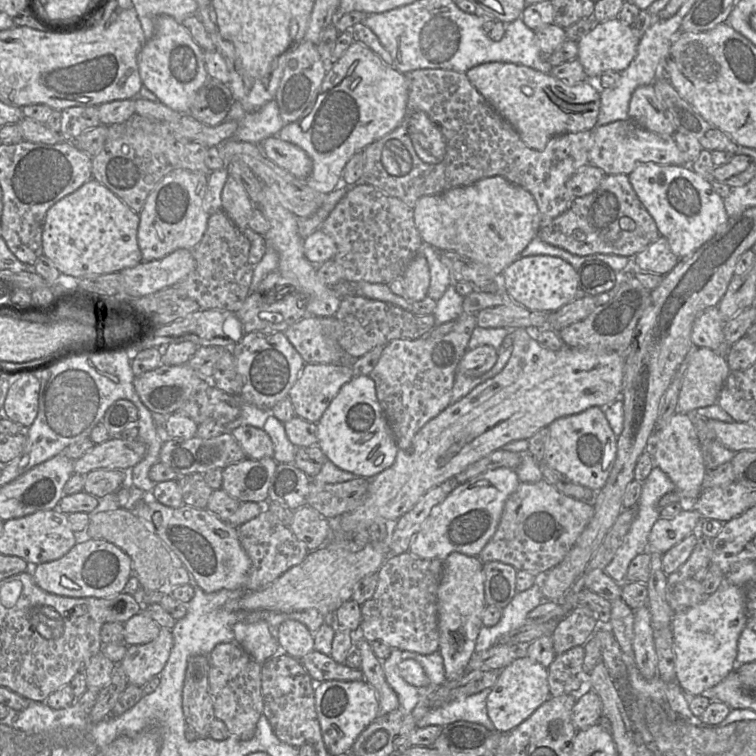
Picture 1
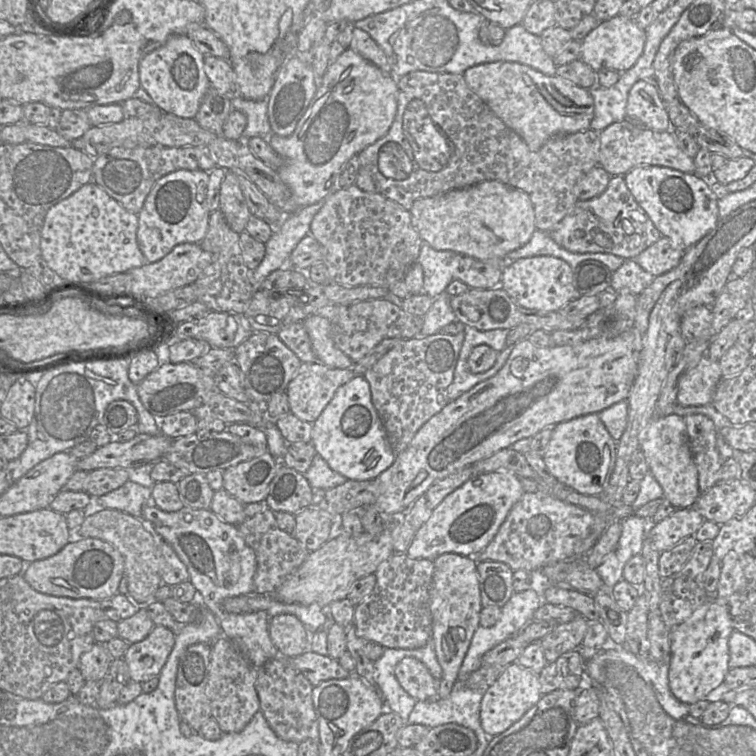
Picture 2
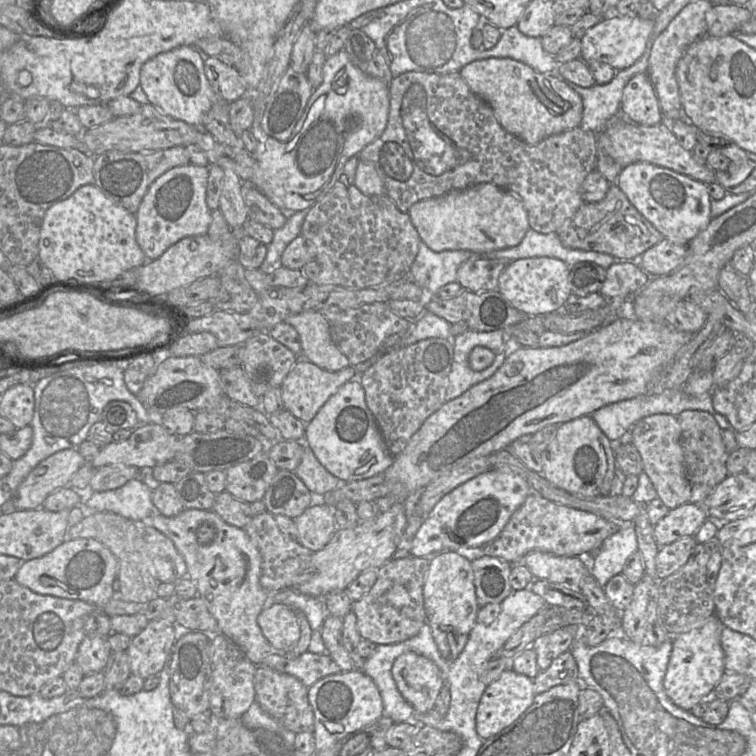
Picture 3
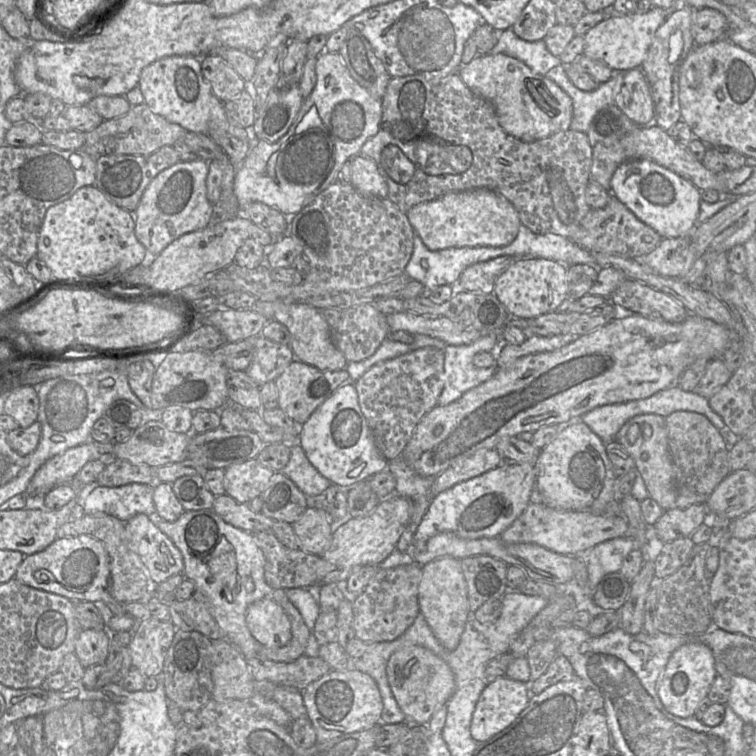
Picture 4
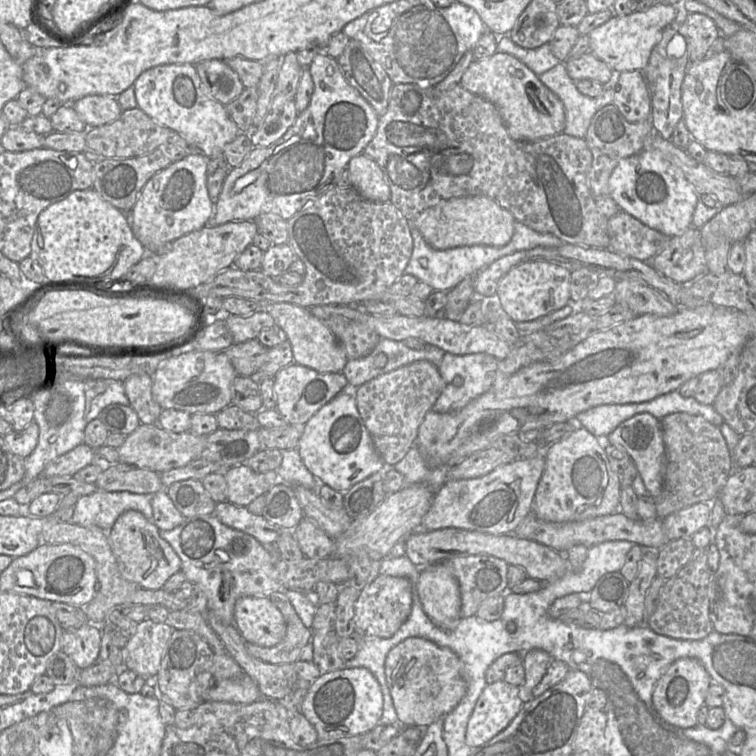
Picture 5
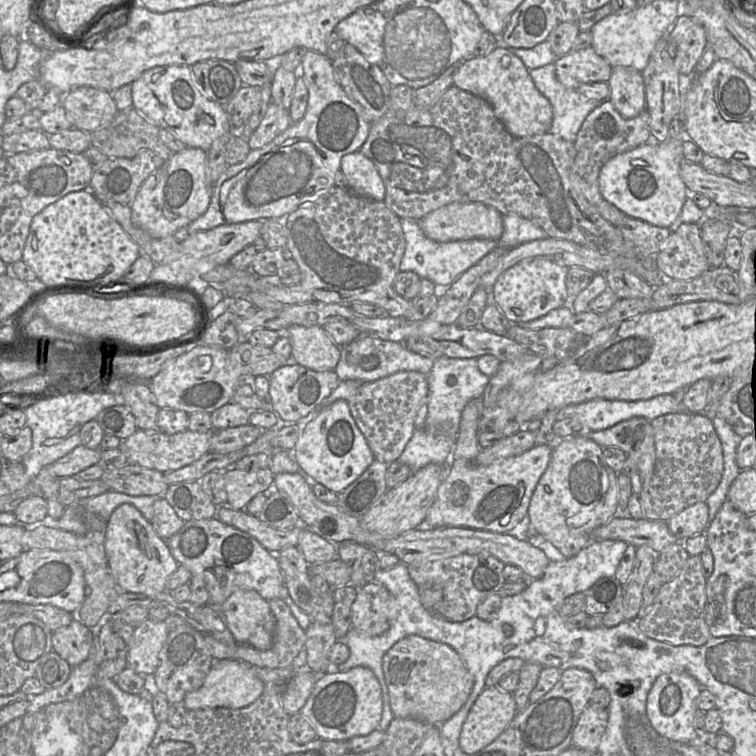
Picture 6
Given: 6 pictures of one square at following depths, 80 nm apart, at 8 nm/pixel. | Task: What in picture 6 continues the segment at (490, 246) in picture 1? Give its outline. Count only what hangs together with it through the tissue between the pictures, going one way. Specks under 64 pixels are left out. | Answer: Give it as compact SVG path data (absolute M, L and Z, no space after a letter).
M478 202L448 204L427 214L418 222L425 236L436 242L469 239L496 240L503 233L502 214L494 208Z

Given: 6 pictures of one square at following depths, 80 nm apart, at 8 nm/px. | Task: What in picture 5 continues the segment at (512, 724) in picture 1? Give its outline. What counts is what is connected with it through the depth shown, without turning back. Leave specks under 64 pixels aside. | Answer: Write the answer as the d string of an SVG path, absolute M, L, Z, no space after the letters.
M504 679L487 684L476 702L467 725L465 738L467 745L476 748L489 742L510 724L524 703L522 687L509 684Z

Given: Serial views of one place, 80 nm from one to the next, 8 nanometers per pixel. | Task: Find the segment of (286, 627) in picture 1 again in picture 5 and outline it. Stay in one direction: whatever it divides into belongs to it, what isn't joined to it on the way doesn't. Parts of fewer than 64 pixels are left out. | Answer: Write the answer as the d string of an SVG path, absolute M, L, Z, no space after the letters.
M242 597L234 607L234 625L246 643L274 647L286 634L286 622L269 598Z

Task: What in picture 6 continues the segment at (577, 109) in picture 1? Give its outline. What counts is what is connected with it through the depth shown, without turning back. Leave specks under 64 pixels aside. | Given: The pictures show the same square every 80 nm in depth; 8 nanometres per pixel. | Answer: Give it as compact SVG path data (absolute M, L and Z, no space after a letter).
M496 47L483 57L472 57L463 62L453 74L453 86L487 101L512 136L545 134L551 126L552 107L535 87L529 72L508 48Z

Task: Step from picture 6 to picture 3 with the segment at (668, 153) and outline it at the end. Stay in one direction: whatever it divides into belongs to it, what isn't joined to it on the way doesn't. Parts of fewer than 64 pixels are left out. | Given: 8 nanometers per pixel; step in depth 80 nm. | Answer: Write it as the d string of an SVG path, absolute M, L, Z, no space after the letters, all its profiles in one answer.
M646 162L632 163L624 167L616 181L630 203L671 242L688 246L711 221L711 202L708 185Z

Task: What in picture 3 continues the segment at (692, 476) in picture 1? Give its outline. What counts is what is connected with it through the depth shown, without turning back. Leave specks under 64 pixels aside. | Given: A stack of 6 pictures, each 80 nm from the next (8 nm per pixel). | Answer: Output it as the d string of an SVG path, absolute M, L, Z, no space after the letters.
M655 414L637 422L630 430L631 442L643 462L643 472L651 480L658 498L671 510L691 501L691 485L685 475L680 444L681 427L676 416Z

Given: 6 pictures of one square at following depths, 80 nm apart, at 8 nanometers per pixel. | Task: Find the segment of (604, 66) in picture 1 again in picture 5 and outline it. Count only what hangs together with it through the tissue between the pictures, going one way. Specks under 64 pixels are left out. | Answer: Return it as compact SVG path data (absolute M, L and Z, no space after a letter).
M654 3L644 12L635 11L625 16L613 16L588 34L589 51L613 71L642 71L648 64L651 51L659 41L662 31L675 20L676 15L673 5Z

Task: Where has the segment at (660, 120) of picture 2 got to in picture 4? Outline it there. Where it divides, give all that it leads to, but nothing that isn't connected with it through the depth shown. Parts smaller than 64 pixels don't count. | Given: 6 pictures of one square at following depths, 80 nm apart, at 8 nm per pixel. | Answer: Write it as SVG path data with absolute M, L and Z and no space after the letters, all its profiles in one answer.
M634 68L624 73L623 85L615 98L614 105L617 106L629 120L639 126L645 126L649 123L655 125L654 102L646 77L640 68Z

